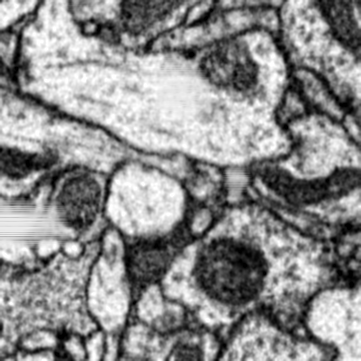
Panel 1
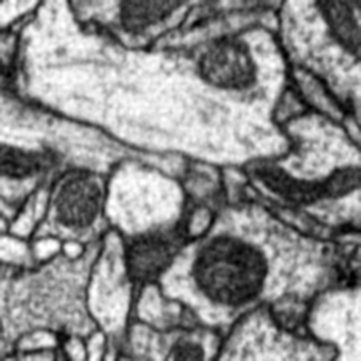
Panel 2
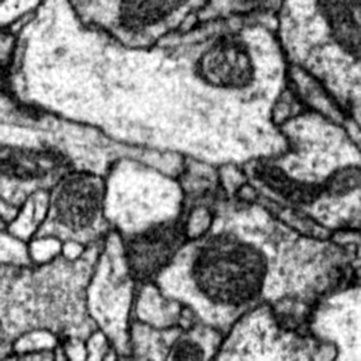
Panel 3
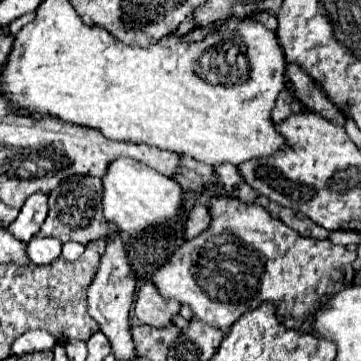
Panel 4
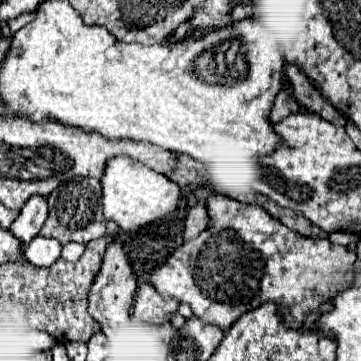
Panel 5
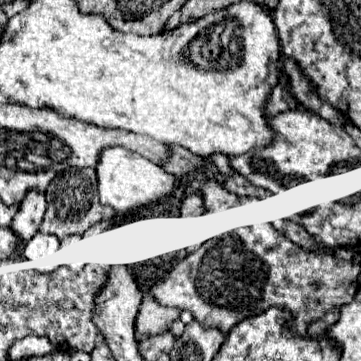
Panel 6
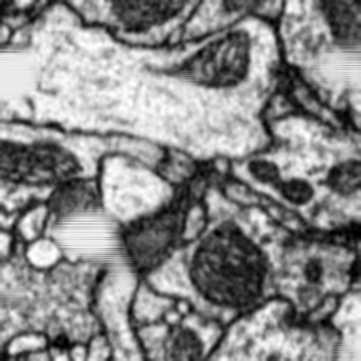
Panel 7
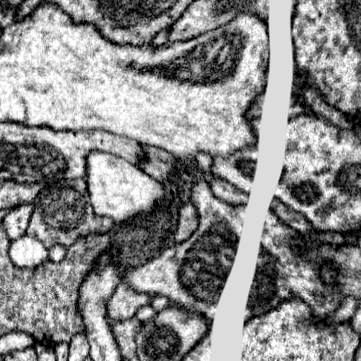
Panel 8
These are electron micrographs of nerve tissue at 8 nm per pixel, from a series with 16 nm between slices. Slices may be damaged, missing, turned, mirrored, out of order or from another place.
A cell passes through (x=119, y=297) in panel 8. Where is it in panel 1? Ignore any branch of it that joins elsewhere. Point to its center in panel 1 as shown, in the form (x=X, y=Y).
(x=153, y=310)

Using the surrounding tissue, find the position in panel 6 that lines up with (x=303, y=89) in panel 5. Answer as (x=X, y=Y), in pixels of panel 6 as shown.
(x=302, y=85)

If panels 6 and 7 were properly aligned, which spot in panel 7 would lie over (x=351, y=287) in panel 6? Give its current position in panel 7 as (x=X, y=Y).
(x=347, y=274)

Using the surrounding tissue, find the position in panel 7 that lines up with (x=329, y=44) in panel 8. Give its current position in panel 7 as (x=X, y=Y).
(x=314, y=42)

